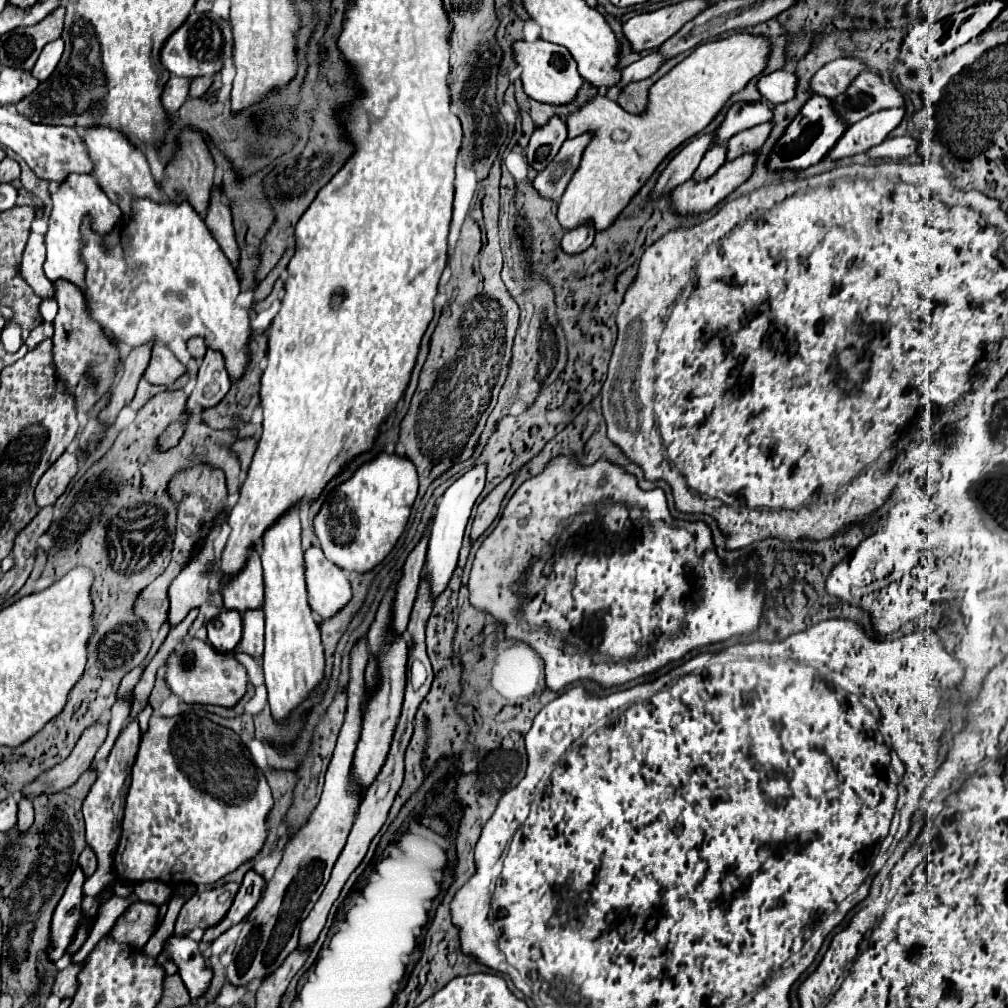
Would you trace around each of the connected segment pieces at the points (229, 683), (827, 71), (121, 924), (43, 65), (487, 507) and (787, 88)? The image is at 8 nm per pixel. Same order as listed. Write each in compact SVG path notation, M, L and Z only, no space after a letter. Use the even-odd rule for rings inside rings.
M196 638L184 642L182 648L170 656L166 678L168 678L170 690L176 696L180 696L186 704L212 704L212 706L224 706L224 708L234 708L240 702L240 698L246 694L246 684L248 684L244 666L238 664L232 654L218 656L218 652L210 648L210 644ZM186 652L194 654L194 662L190 666L184 664Z
M838 58L816 72L816 76L812 78L812 90L814 94L836 98L846 92L854 78L864 70L866 64L858 58Z
M138 900L118 918L110 936L114 936L114 940L130 944L134 948L144 948L148 938L158 928L158 922L160 922L158 916L160 916L158 906Z
M58 38L58 40L54 40L54 42L50 42L50 44L44 46L44 50L40 52L40 58L36 62L36 66L32 68L34 76L38 76L38 80L44 82L54 72L56 64L60 62L62 50L64 50L64 40L62 38Z
M510 476L510 480L504 480L498 488L494 488L494 492L490 492L490 494L478 504L478 514L476 514L476 518L474 518L472 534L470 534L472 542L474 542L476 538L480 538L480 536L488 530L488 526L494 522L494 518L498 516L500 504L502 504L506 492L508 492L510 486L512 486L512 480L514 480L514 476Z
M778 70L768 76L762 76L758 82L758 90L764 100L770 100L772 104L782 104L794 98L796 84L798 84L798 76L794 72Z

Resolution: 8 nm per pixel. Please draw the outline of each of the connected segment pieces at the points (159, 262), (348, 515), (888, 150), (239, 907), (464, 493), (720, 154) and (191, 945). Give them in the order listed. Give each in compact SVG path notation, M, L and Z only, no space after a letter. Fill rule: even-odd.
M136 200L134 202L134 218L120 218L118 226L114 228L112 234L108 234L106 238L98 238L98 234L94 234L90 228L88 228L88 222L84 222L82 226L82 236L84 236L84 250L82 250L82 256L86 260L86 304L88 304L88 310L90 314L94 316L94 320L100 322L102 328L108 328L116 340L120 340L122 344L128 344L128 346L138 346L138 344L146 344L146 340L156 340L156 342L164 342L164 344L170 344L174 338L182 338L182 340L190 340L192 336L202 336L206 340L206 346L220 352L224 356L224 364L226 364L226 370L228 370L228 376L232 382L238 382L244 372L246 372L246 366L250 362L250 352L248 352L248 342L250 342L250 336L252 336L252 328L250 328L250 316L248 316L248 310L242 308L236 298L240 294L240 282L238 282L238 276L234 272L234 268L230 268L230 262L226 260L226 256L222 256L222 250L218 250L218 242L210 236L210 230L206 228L206 224L202 220L198 220L198 216L194 216L194 212L190 212L190 206L188 204L156 204L152 200Z
M378 454L374 462L360 466L350 480L342 482L314 518L324 556L342 570L358 574L370 572L396 546L408 524L416 496L418 476L414 464L398 454Z
M898 136L898 138L886 138L882 144L868 150L870 158L880 160L902 160L908 158L918 150L918 142L910 136Z
M250 870L246 876L244 876L244 882L234 898L234 904L230 908L230 912L226 914L226 920L222 920L222 924L216 924L214 928L208 928L202 936L202 942L212 942L216 940L220 934L224 934L230 926L238 924L260 900L260 894L262 894L262 886L264 886L264 880L254 872Z
M476 464L444 492L444 496L440 498L440 502L436 506L436 514L432 520L432 532L430 532L430 540L428 540L426 562L424 562L424 570L422 570L424 578L428 582L432 602L446 590L446 586L452 578L452 572L456 570L458 554L460 554L462 538L464 538L464 528L470 518L472 506L476 504L480 492L484 490L484 482L486 482L486 468L484 468L484 464Z
M714 144L714 148L710 148L710 152L706 152L706 156L702 158L698 170L694 172L694 180L706 180L710 178L722 164L726 162L726 144Z
M172 936L166 942L164 950L168 950L170 960L176 962L178 974L184 980L190 1000L196 1002L198 998L202 998L210 988L212 968L206 966L206 960L198 948L198 942L190 940L188 936Z

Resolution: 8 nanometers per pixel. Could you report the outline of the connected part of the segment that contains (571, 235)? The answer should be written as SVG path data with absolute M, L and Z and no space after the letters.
M586 224L580 230L566 232L564 238L562 238L562 242L560 242L560 248L566 254L580 254L586 248L590 248L592 242L594 242L594 228L592 228L592 224Z

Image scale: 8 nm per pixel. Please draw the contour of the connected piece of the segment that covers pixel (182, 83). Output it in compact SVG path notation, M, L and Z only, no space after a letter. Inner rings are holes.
M170 76L164 94L162 94L162 102L168 108L170 114L174 114L186 100L188 100L188 92L190 92L190 84L192 78L178 78L178 76Z

